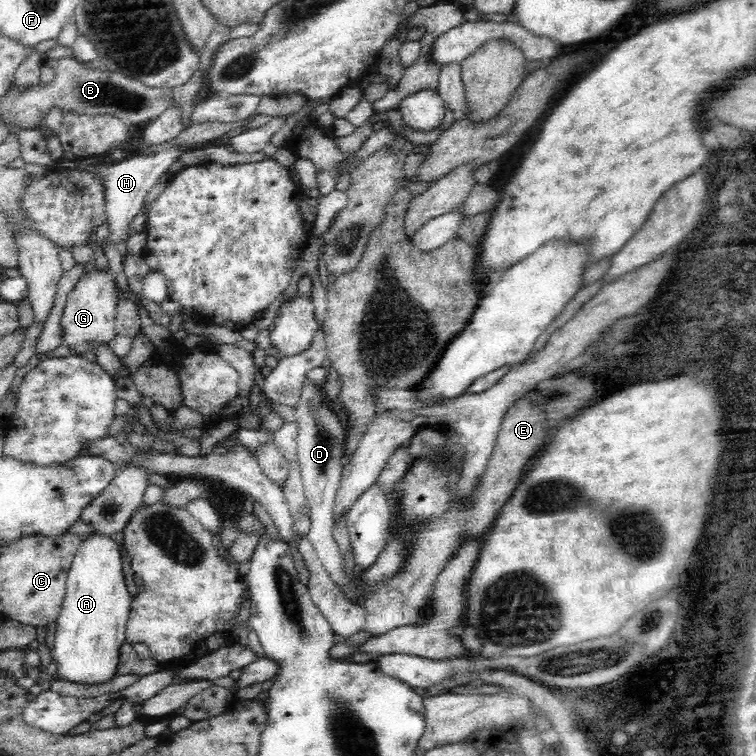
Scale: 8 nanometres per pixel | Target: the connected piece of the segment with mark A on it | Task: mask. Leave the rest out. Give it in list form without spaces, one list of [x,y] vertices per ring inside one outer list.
[[[95,532],[85,537],[71,562],[62,608],[52,629],[57,672],[64,680],[82,685],[100,685],[116,676],[118,651],[125,642],[130,592],[126,586],[120,546],[114,536]]]

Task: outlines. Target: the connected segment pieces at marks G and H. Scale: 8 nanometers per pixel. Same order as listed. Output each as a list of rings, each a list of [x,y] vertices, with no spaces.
[[[110,267],[106,270],[92,269],[80,277],[74,288],[68,293],[61,316],[62,343],[74,348],[75,354],[86,352],[94,345],[110,342],[115,331],[115,314],[119,298],[116,294],[114,272]]]
[[[179,145],[145,157],[137,153],[117,163],[112,163],[110,166],[103,166],[101,169],[98,169],[98,166],[93,166],[93,172],[97,174],[97,178],[101,178],[101,182],[105,182],[105,213],[109,229],[106,242],[108,244],[116,247],[118,242],[128,240],[128,225],[140,212],[147,192],[156,186],[156,182],[162,174],[173,172],[180,165],[182,154],[189,149],[188,146]]]

